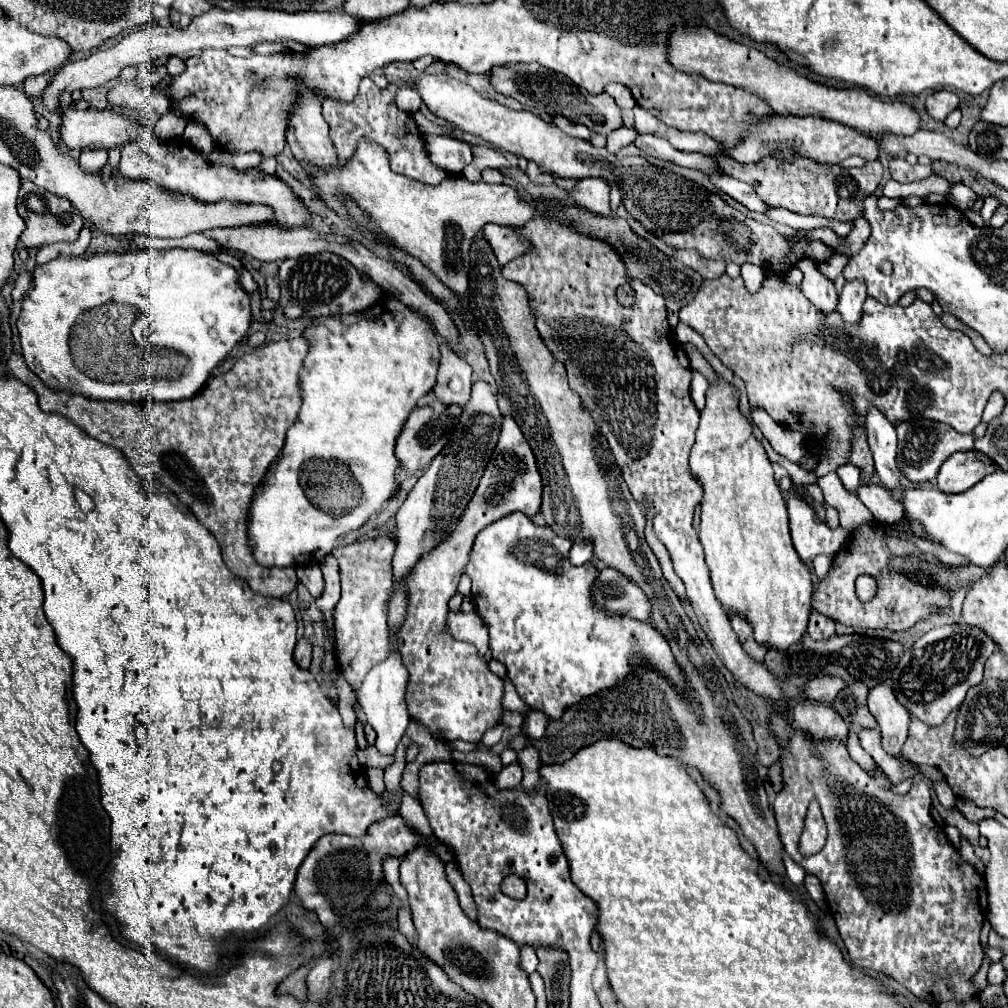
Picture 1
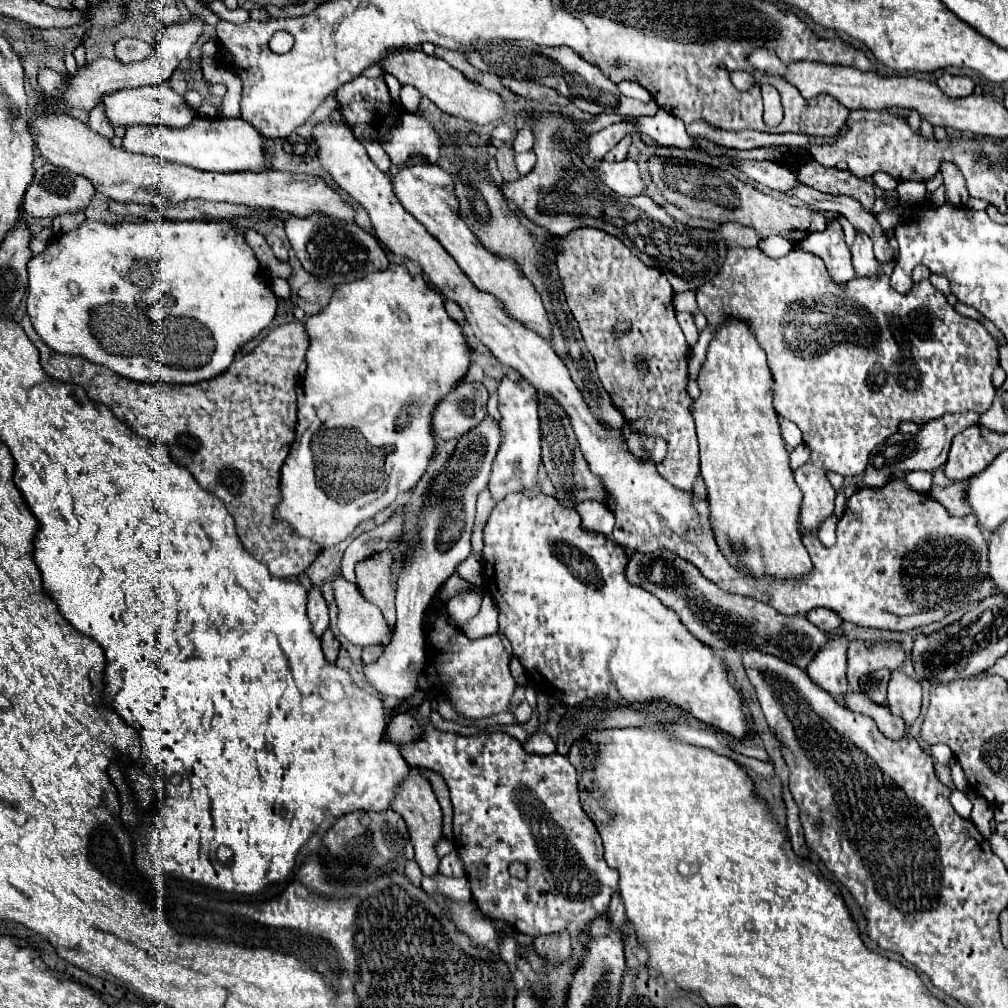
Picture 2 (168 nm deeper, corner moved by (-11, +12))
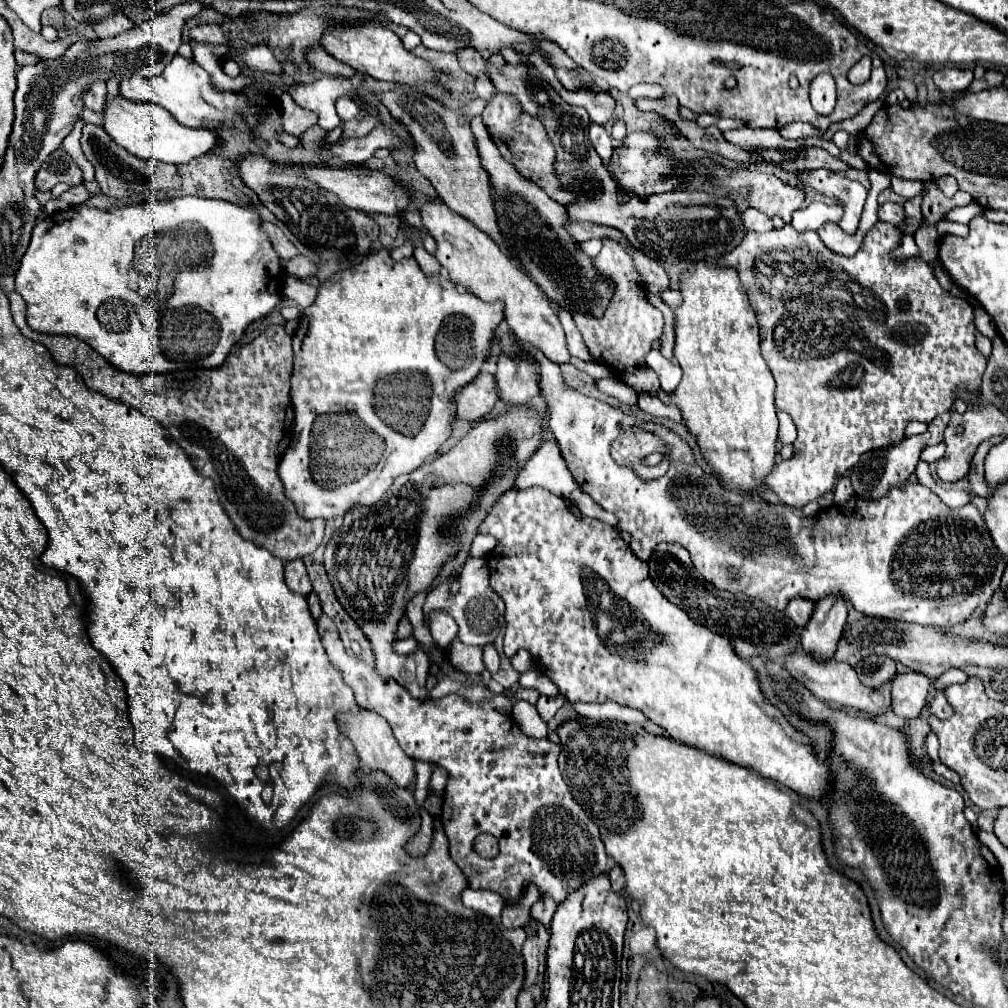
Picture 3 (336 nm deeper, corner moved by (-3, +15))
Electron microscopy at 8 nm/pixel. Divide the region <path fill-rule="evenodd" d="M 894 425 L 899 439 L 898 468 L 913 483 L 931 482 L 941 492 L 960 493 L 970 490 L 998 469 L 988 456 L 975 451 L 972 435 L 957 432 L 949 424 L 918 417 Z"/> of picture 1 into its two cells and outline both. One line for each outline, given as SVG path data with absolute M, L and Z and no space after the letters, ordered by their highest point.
M926 418L907 419L894 423L897 438L899 439L897 451L897 464L902 475L913 483L935 483L941 465L955 452L972 452L974 441L972 435L962 434L954 430L949 424L928 420Z
M975 449L972 452L955 452L941 465L934 485L941 492L965 492L986 476L993 475L997 469L993 460Z

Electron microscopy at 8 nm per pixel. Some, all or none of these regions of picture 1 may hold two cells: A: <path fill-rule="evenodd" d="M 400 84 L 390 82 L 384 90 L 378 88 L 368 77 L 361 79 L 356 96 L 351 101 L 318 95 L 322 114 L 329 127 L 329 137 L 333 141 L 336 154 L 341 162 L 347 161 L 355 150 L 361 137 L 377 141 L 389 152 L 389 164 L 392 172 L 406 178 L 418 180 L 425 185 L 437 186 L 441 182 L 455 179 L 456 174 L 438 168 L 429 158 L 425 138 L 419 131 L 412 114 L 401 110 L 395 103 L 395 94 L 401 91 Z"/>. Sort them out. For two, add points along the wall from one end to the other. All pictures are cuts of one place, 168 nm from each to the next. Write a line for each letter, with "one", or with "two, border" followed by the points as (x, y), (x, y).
A: one

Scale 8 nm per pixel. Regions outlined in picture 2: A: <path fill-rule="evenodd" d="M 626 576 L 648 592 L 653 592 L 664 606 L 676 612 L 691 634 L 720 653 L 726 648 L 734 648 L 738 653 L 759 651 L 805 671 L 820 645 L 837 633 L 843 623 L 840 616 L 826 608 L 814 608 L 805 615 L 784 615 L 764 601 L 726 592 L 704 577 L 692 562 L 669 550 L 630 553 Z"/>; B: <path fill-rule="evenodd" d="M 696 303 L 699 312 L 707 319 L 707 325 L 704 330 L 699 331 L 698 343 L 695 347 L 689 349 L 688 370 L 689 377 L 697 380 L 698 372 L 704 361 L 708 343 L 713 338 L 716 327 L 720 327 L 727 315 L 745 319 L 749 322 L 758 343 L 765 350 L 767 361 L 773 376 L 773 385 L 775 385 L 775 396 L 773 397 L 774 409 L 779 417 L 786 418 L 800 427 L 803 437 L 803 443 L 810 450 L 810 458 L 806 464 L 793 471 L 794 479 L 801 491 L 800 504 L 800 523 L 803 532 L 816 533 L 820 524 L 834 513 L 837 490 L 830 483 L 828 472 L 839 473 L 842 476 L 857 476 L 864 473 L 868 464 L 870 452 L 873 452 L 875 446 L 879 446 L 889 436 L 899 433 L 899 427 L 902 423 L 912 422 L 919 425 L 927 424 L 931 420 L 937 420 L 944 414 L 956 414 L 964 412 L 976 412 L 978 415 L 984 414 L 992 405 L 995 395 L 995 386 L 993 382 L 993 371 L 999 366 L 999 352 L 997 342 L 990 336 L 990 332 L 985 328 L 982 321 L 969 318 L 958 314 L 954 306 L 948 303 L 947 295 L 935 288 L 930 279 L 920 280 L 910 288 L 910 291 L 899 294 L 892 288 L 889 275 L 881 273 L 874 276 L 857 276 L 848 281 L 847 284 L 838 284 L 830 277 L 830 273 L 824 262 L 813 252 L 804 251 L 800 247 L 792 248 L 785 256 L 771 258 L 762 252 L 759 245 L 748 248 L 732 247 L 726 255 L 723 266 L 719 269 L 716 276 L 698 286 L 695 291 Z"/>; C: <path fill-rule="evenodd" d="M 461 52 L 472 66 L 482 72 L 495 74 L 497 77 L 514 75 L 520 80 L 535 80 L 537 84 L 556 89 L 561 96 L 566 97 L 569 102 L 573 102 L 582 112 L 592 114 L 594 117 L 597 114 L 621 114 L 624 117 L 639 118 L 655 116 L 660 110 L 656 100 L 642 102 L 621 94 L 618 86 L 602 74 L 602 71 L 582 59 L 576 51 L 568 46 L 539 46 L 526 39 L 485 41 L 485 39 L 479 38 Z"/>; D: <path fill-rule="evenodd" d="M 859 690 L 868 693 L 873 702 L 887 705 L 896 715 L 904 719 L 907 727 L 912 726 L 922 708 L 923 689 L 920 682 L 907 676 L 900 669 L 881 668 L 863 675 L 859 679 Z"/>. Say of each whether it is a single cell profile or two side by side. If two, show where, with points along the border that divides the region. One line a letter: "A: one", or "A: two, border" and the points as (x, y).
A: two, border (805, 614), (817, 627), (830, 635)
B: one
C: one
D: two, border (892, 671), (886, 688), (886, 703)

